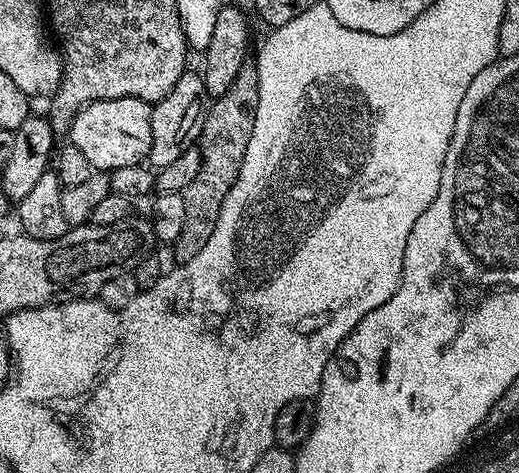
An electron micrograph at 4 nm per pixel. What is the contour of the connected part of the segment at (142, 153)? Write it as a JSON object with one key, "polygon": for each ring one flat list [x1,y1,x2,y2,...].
{"polygon":[[135,97,97,99,78,113,70,125,68,142,99,171,111,173,123,165,145,163,151,149,152,106]]}

